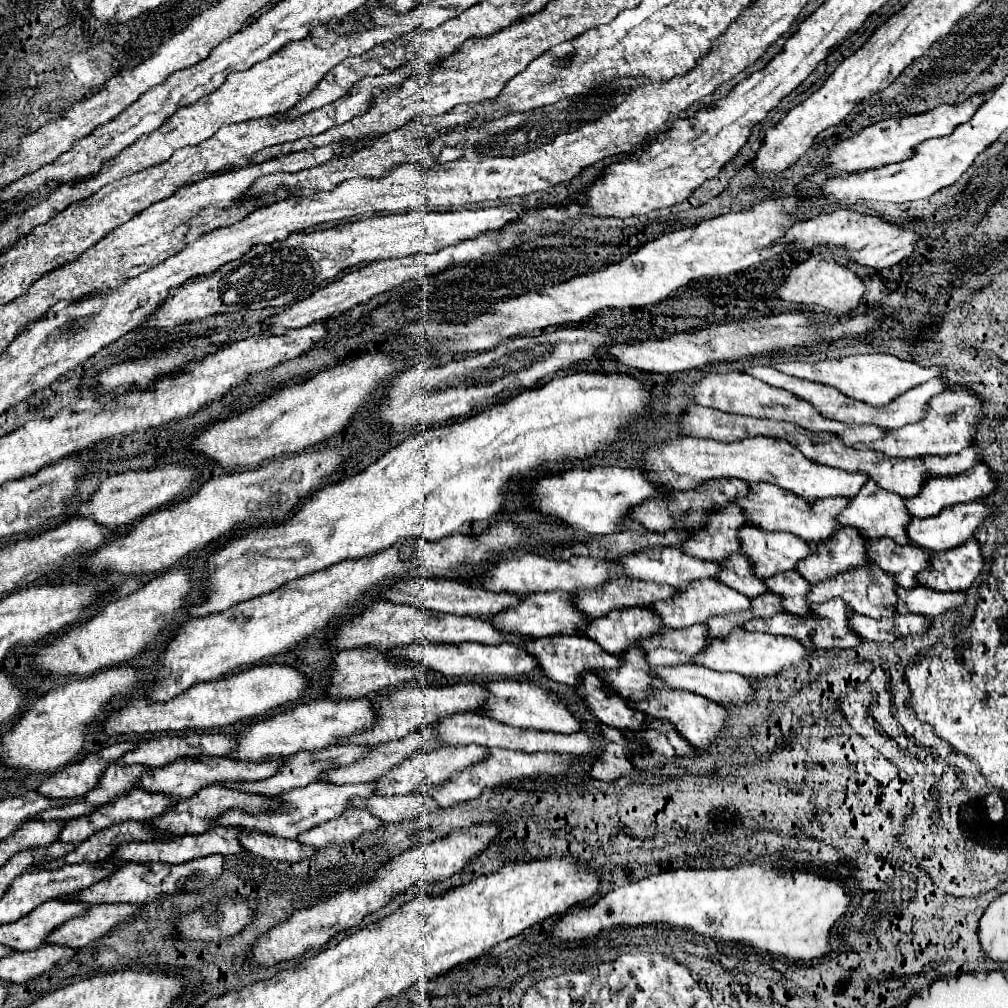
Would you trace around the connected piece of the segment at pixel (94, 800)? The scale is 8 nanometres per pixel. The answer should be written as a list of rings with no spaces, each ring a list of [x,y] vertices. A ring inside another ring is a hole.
[[[108,764],[104,770],[104,778],[100,778],[100,786],[96,790],[90,790],[80,798],[80,802],[72,802],[72,806],[62,806],[62,808],[78,808],[76,816],[86,816],[92,814],[96,808],[108,804],[110,800],[116,798],[116,794],[124,794],[132,790],[138,782],[138,778],[146,772],[146,766],[118,766],[118,764]]]

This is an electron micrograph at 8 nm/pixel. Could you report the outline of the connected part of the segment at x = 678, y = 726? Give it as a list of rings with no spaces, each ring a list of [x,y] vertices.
[[[658,688],[652,696],[644,698],[644,700],[628,700],[628,706],[632,706],[632,710],[640,710],[644,714],[648,714],[650,718],[658,718],[658,720],[668,720],[676,732],[682,734],[682,738],[686,738],[694,748],[698,750],[706,750],[708,744],[712,744],[716,740],[716,734],[722,728],[722,722],[726,722],[726,708],[704,698],[704,696],[696,696],[690,694],[686,690],[670,690],[670,688]]]

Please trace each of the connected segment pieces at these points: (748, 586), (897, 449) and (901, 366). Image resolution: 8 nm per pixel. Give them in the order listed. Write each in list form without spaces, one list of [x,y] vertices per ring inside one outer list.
[[[740,552],[724,558],[720,562],[720,566],[724,566],[724,570],[720,570],[720,578],[716,578],[716,580],[724,582],[726,586],[732,586],[734,590],[740,590],[740,594],[744,594],[748,598],[756,598],[756,596],[768,592],[764,586],[764,580],[754,576],[750,562]]]
[[[958,388],[954,392],[946,390],[944,394],[932,398],[932,402],[928,404],[928,414],[920,422],[908,424],[898,430],[890,430],[884,438],[874,440],[868,446],[856,444],[856,448],[876,450],[890,458],[924,458],[924,456],[958,454],[960,450],[972,444],[976,424],[980,422],[980,418],[982,418],[982,402],[972,390],[968,388]]]
[[[856,354],[856,356],[846,356],[840,360],[824,360],[824,362],[778,362],[772,364],[772,368],[790,374],[800,380],[810,380],[810,382],[820,382],[826,386],[832,386],[840,390],[848,398],[856,398],[858,402],[866,402],[870,406],[884,406],[896,396],[904,394],[912,386],[918,386],[926,380],[938,378],[942,374],[942,368],[922,368],[914,362],[900,360],[890,354]]]

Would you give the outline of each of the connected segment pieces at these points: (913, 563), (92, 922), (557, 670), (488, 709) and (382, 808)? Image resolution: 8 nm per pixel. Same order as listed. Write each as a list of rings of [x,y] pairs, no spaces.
[[[888,538],[868,542],[866,556],[870,564],[880,566],[880,570],[892,574],[892,578],[896,578],[896,584],[902,588],[916,586],[916,574],[930,568],[930,554],[926,550],[920,550],[912,544],[898,546]]]
[[[98,904],[92,906],[84,916],[72,918],[50,932],[46,944],[68,946],[72,950],[84,948],[96,938],[104,936],[116,922],[124,922],[130,916],[136,916],[140,910],[138,904]]]
[[[558,634],[558,636],[524,642],[522,650],[528,650],[532,656],[536,656],[546,678],[560,682],[560,684],[568,684],[568,686],[576,686],[580,682],[580,674],[584,670],[614,670],[614,668],[620,668],[620,664],[622,664],[622,660],[618,656],[604,652],[596,642],[592,642],[584,636],[576,636],[576,634],[570,634],[570,636]]]
[[[498,680],[498,682],[484,684],[484,688],[488,690],[488,698],[476,712],[490,716],[500,724],[514,726],[514,728],[530,728],[540,732],[560,732],[560,734],[572,734],[582,728],[580,722],[570,714],[570,710],[554,694],[548,694],[538,684]]]
[[[406,794],[406,796],[372,796],[372,798],[352,798],[350,806],[358,806],[368,810],[372,816],[380,818],[386,824],[396,824],[408,818],[414,818],[420,812],[430,812],[436,806],[432,798],[420,794]]]

